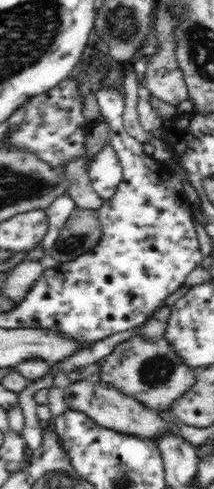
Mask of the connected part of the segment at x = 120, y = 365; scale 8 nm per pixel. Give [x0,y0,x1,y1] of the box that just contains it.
[98,307,198,412]

